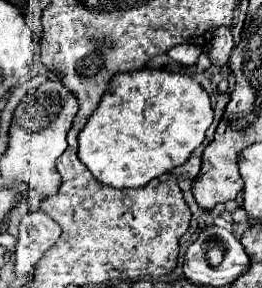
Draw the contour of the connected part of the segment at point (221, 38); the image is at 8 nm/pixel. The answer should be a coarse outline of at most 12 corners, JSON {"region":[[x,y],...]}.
{"region":[[231,29],[213,33],[207,57],[211,65],[227,65],[233,49]]}

